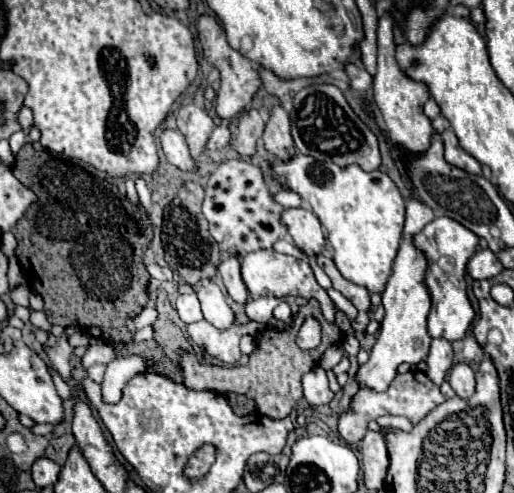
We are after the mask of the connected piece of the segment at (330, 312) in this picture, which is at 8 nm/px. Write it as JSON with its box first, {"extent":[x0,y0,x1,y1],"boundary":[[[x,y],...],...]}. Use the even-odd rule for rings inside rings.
{"extent":[241,249,337,323],"boundary":[[[273,249],[253,251],[253,253],[249,253],[241,259],[241,277],[243,277],[243,283],[245,283],[247,291],[253,297],[275,297],[275,299],[283,299],[283,297],[305,297],[305,299],[309,299],[309,297],[315,297],[321,303],[321,311],[323,311],[325,319],[329,323],[335,323],[337,307],[331,301],[331,297],[327,295],[327,291],[321,289],[319,283],[315,281],[313,269],[307,263],[307,259],[281,255]]]}

